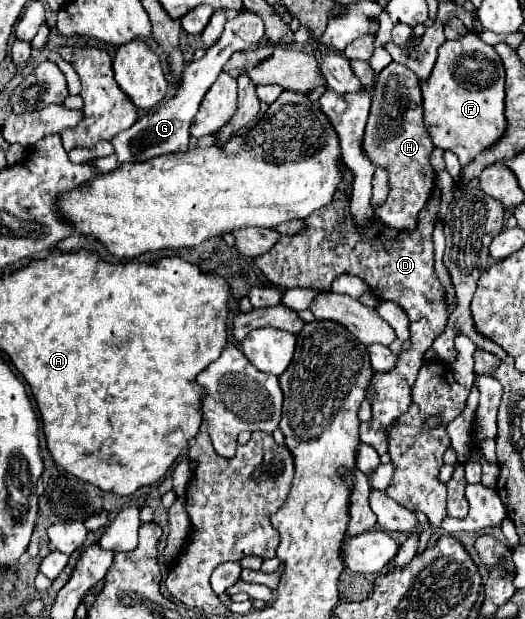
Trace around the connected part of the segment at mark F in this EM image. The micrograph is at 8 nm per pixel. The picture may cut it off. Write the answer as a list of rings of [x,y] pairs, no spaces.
[[[470,32],[462,40],[446,40],[438,48],[438,60],[436,66],[428,78],[428,82],[422,84],[422,98],[424,98],[424,124],[430,132],[430,138],[434,146],[452,150],[458,158],[462,168],[470,164],[478,154],[494,146],[502,136],[506,134],[506,72],[502,58],[494,50],[494,46],[484,44],[474,32]]]

